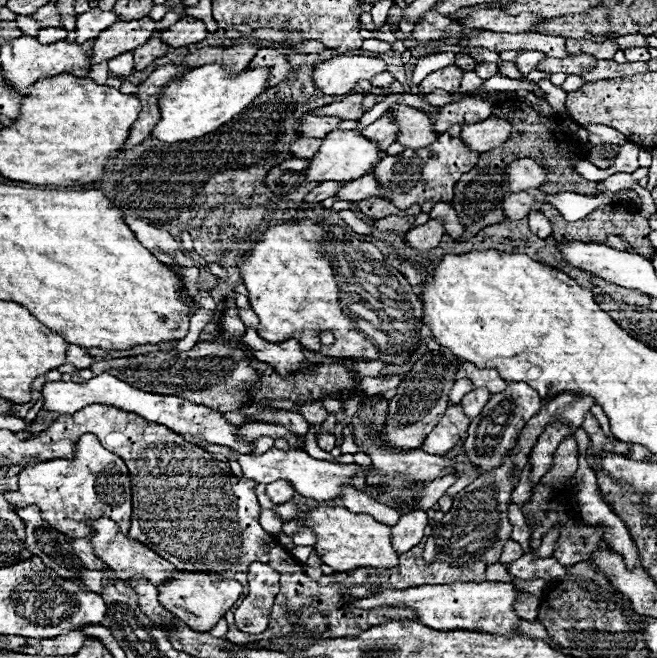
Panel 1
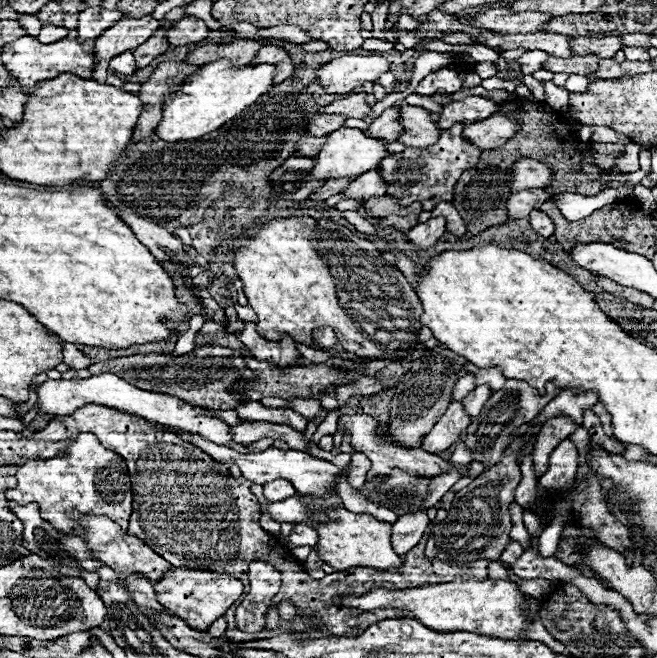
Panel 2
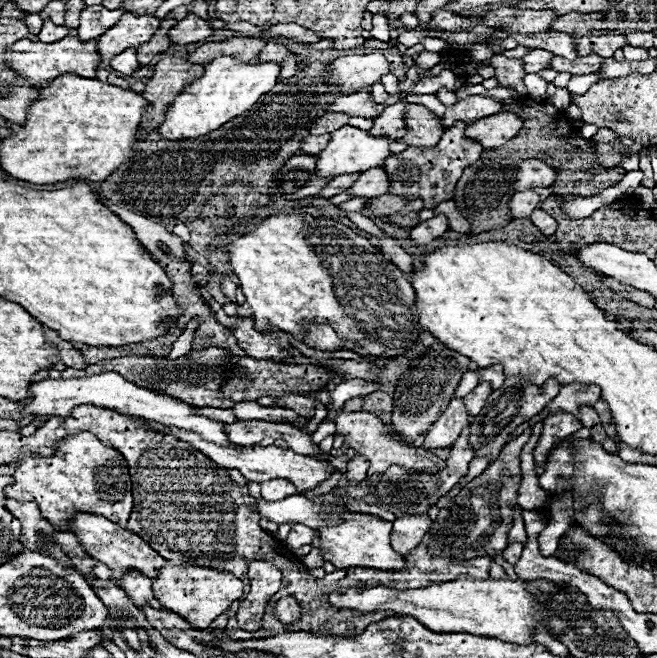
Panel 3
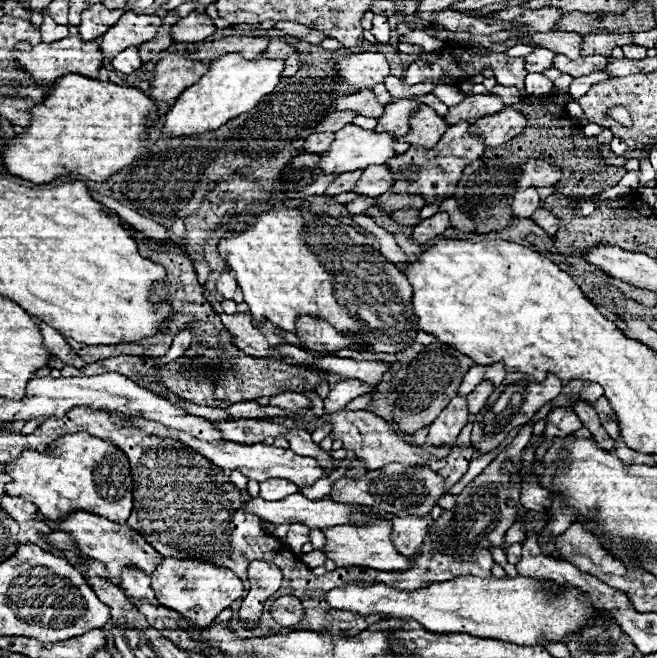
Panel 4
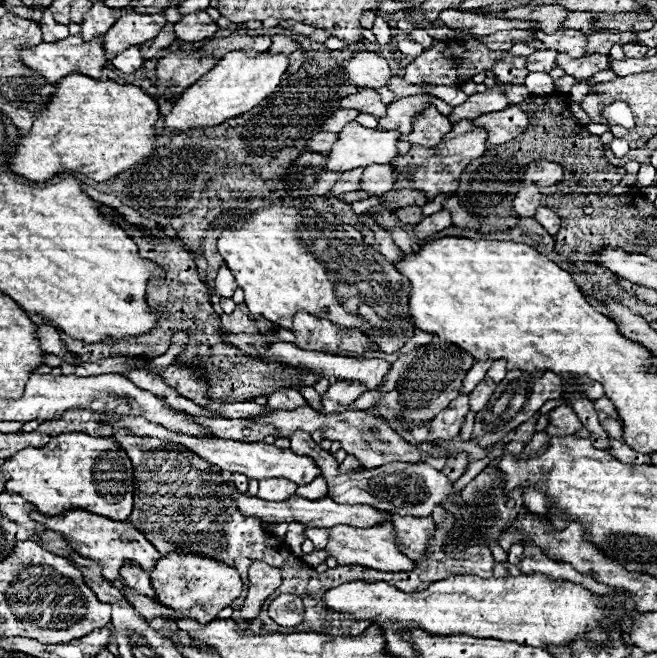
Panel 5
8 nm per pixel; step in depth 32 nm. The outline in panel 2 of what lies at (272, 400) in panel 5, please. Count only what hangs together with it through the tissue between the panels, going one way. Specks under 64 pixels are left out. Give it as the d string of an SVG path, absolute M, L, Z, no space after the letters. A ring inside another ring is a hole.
M296 398L296 400L290 400L290 404L292 404L292 410L296 410L298 414L302 414L308 420L314 420L318 416L318 412L322 410L320 400L312 400L312 398L310 400Z

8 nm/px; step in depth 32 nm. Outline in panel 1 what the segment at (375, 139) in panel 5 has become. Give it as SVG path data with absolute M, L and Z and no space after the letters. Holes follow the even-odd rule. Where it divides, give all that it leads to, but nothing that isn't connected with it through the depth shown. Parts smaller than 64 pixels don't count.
M334 130L322 138L322 146L310 158L310 166L304 170L304 176L306 176L306 180L318 182L318 184L328 182L328 180L352 182L352 180L364 176L366 172L370 172L370 168L374 168L378 164L378 160L384 156L386 154L382 154L376 148L376 144L366 140L358 130Z

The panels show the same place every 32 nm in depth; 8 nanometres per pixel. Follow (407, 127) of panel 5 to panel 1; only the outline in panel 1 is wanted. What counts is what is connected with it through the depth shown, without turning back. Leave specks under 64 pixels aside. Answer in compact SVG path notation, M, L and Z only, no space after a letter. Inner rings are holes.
M384 114L384 116L378 118L374 124L364 126L360 132L362 132L364 136L368 136L368 140L376 140L376 146L384 148L384 152L386 152L386 148L396 140L396 128L398 128L398 126L390 120L390 116Z

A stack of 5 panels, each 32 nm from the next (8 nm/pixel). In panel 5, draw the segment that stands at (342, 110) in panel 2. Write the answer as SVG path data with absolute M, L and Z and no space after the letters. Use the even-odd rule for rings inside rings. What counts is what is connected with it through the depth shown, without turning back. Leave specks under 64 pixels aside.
M364 88L364 90L356 92L356 94L340 98L338 108L340 110L352 108L352 110L358 110L360 114L370 114L370 116L376 116L376 118L386 114L386 104L380 102L376 90L372 90L372 88Z

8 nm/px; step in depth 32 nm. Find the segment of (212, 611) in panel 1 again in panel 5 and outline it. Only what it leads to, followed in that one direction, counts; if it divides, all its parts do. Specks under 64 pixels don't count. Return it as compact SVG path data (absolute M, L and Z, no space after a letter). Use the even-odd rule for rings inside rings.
M198 554L162 556L156 568L150 572L150 578L156 598L162 606L188 612L188 616L192 616L192 620L200 620L200 624L214 620L218 612L230 606L242 592L242 580L234 568Z

